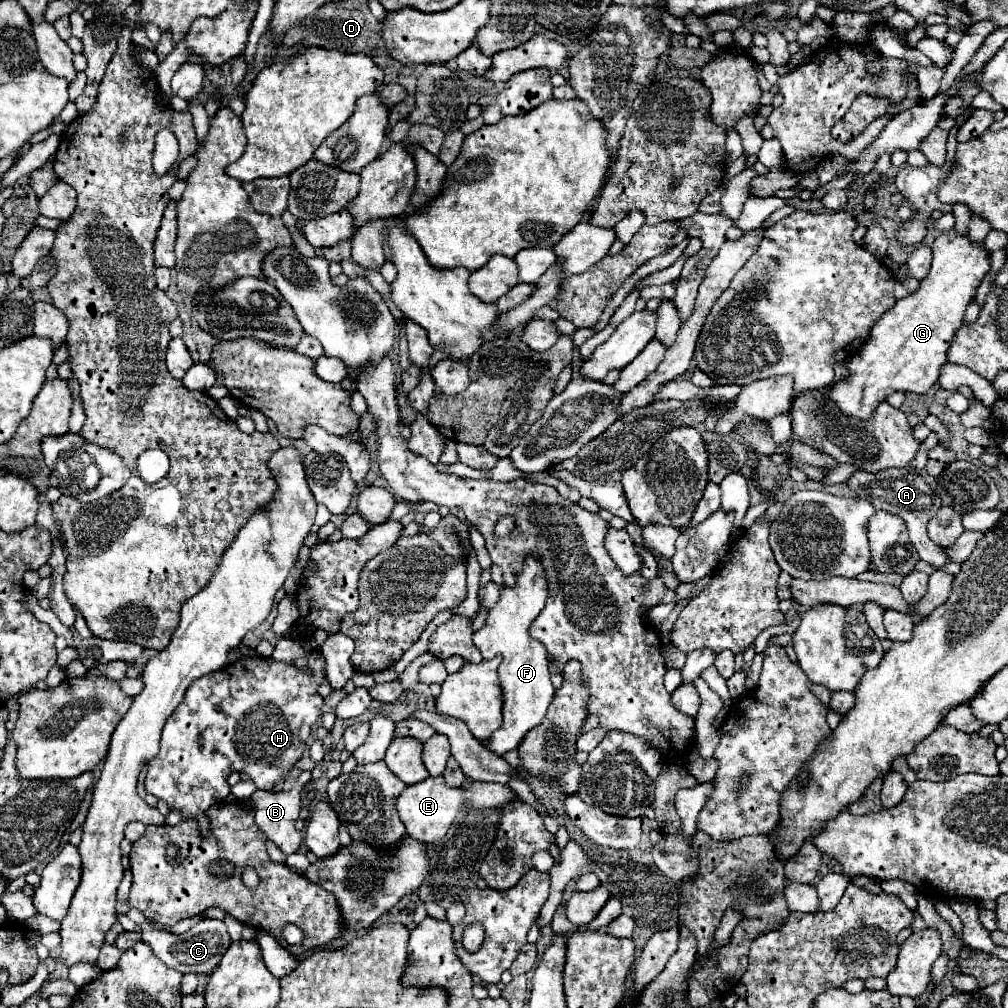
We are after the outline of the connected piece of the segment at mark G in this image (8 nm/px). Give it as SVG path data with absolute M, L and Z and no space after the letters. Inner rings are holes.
M954 230L942 232L934 240L932 250L932 266L928 276L920 280L918 290L898 300L872 326L864 348L844 362L848 376L828 388L828 398L832 398L844 416L868 420L878 404L896 390L928 392L936 384L940 368L948 362L948 342L956 328L960 328L970 298L990 270L990 260L984 246L972 244L968 236L960 236Z

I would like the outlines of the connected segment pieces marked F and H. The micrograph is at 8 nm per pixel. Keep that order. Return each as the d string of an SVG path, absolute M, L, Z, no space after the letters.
M528 558L516 588L504 588L500 602L490 610L484 626L474 634L474 644L478 646L482 656L484 652L502 652L498 678L500 678L502 700L504 700L504 706L502 706L504 722L490 736L486 746L496 756L504 756L506 752L516 750L520 746L524 736L542 722L548 710L548 704L552 702L552 696L554 696L546 650L544 646L540 646L540 642L530 638L528 634L528 626L544 610L546 598L548 598L548 586L546 586L544 570L540 562L536 562L534 558Z
M310 650L306 658L306 672L294 662L278 662L264 656L244 656L218 672L198 678L188 688L182 704L164 726L160 752L148 762L146 792L166 800L168 806L180 810L184 818L198 818L198 822L204 824L208 820L204 812L210 806L220 804L229 795L225 780L230 772L248 774L258 790L272 790L276 784L284 782L294 764L302 758L310 730L320 720L324 706L324 698L318 694L318 686L326 678L324 654Z

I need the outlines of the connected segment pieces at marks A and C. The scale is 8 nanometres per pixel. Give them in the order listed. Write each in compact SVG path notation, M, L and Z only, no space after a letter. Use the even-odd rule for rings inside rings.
M932 432L922 444L920 450L916 454L916 458L910 462L910 466L900 468L900 470L884 470L880 474L868 474L862 470L856 470L848 480L848 488L854 490L858 494L858 498L868 500L876 510L884 510L890 512L894 516L900 516L906 526L908 526L908 534L910 534L910 544L916 548L920 560L932 564L932 566L942 566L948 562L946 554L942 552L940 546L936 546L926 532L926 524L930 520L930 516L936 514L938 510L938 490L936 490L936 478L932 478L926 472L926 454L932 446L938 444L938 436Z
M131 908L127 916L136 924L140 925L142 933L142 942L146 942L154 956L160 958L166 966L182 972L182 974L188 974L188 972L194 972L194 974L210 974L222 960L224 956L224 950L228 950L230 946L230 934L226 930L226 924L224 920L216 920L216 918L202 918L192 930L176 936L176 934L170 934L166 930L154 930L150 928L145 916L138 909Z

